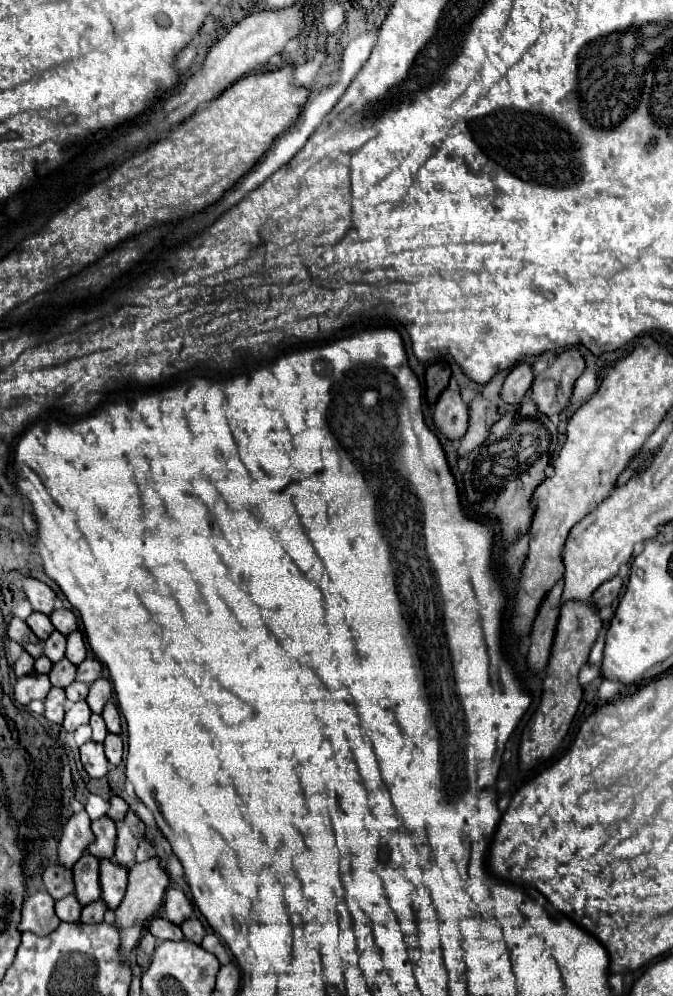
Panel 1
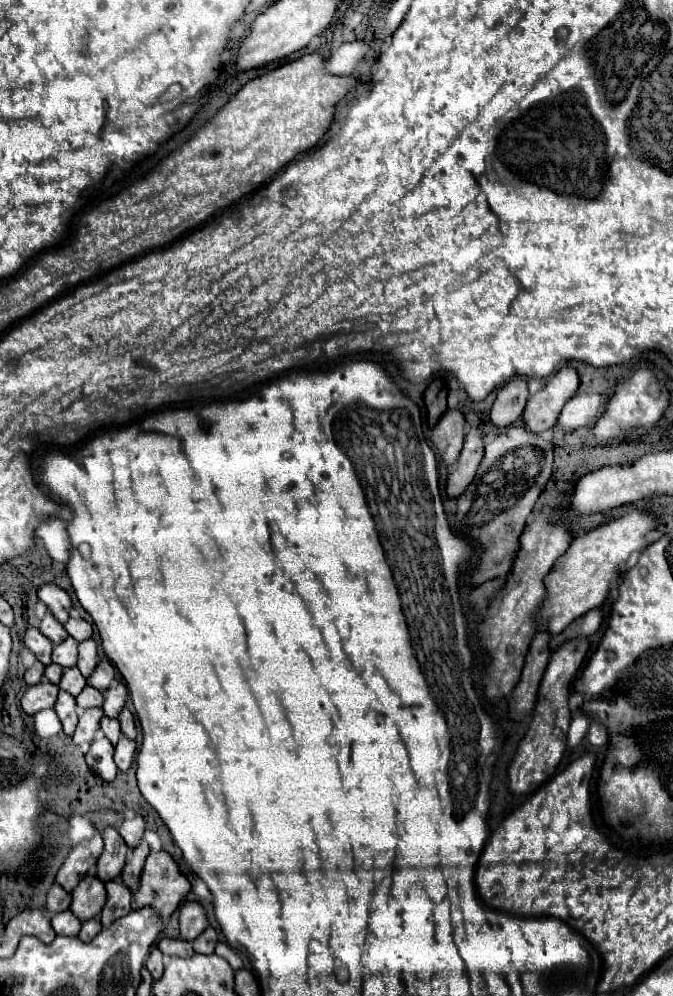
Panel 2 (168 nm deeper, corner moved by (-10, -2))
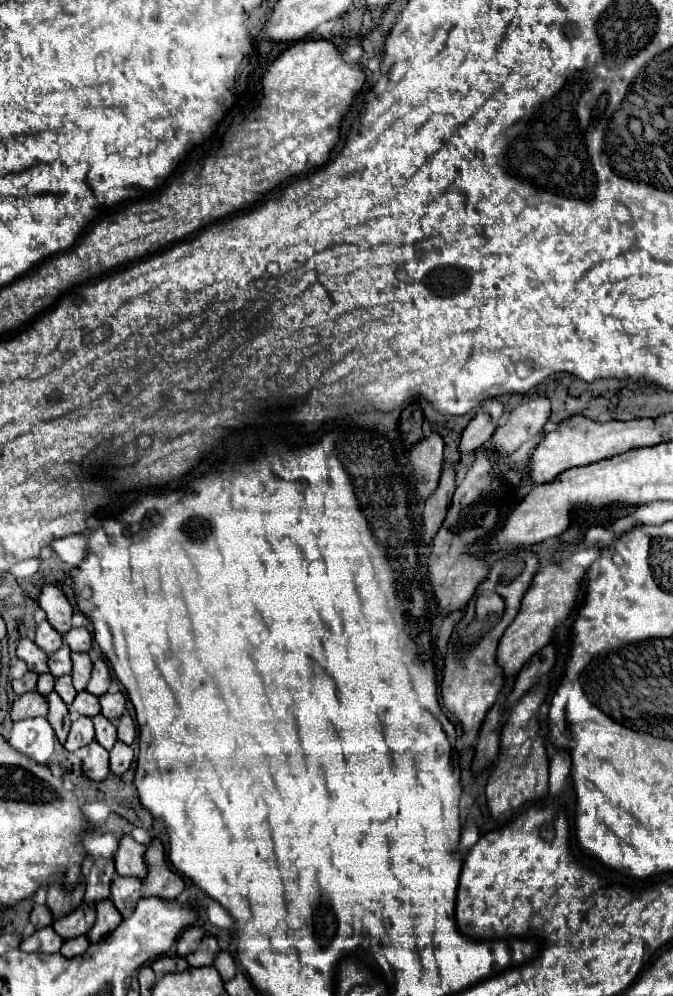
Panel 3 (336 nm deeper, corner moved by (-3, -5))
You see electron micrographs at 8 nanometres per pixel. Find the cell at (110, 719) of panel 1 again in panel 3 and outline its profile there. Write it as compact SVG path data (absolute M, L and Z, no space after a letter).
M125 714L125 716L119 720L117 734L119 734L119 740L125 742L125 744L133 744L133 742L135 742L137 730L135 730L135 722L133 722L133 718L131 718L129 714Z

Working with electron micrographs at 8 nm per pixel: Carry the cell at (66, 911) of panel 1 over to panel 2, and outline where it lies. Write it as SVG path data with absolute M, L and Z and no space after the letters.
M68 909L62 911L60 915L52 915L52 927L58 935L78 935L82 921Z

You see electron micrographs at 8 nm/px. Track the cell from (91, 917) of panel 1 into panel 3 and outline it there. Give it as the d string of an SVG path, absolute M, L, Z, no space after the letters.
M81 936L81 938L71 938L71 940L65 940L65 942L63 942L61 954L63 954L65 958L75 958L75 956L85 954L87 946L89 946L89 940L87 940L85 936Z

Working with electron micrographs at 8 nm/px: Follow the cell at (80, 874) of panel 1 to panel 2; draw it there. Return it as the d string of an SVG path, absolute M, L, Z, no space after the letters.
M86 875L72 893L70 911L74 915L78 915L78 919L88 921L88 919L100 915L104 903L106 903L104 883L100 879L96 879L96 875Z

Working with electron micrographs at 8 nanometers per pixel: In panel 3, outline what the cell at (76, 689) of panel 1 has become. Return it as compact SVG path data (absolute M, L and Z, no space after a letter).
M83 690L83 692L79 692L79 694L75 696L75 700L73 700L73 704L69 706L69 710L71 710L71 712L77 712L77 714L81 714L81 716L93 718L93 716L97 716L97 714L101 712L99 698Z

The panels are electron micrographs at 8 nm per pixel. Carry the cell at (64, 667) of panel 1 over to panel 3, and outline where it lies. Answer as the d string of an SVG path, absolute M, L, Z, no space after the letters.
M61 676L61 678L57 678L57 682L55 682L55 692L61 696L61 700L65 700L67 704L71 704L73 702L73 698L75 698L75 690L73 690L73 684L71 684L71 676Z

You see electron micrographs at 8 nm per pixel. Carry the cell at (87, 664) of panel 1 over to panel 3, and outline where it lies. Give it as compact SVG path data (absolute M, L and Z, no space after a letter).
M101 658L93 664L93 674L91 674L87 692L93 696L103 696L107 692L107 688L109 688L109 668L107 668L105 660Z

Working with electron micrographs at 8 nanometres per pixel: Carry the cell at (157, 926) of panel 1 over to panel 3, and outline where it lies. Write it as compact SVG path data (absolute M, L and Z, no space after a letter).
M161 956L151 962L151 968L157 976L171 974L171 972L183 972L187 968L187 960L181 956Z

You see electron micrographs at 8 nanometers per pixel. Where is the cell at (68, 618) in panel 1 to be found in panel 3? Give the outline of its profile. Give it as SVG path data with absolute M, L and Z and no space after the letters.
M71 628L65 634L65 642L69 644L71 652L89 652L93 646L93 640L87 628Z

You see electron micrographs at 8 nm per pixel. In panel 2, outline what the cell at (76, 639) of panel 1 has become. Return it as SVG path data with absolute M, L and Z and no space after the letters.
M86 639L78 645L78 669L84 677L92 675L94 667L98 665L98 649L94 639Z

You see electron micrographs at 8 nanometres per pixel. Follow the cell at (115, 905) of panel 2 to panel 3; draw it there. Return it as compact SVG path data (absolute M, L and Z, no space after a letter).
M111 900L99 902L95 906L95 912L97 912L95 926L87 934L87 938L89 938L91 944L95 944L101 938L105 938L105 934L111 934L121 924L121 914L117 914L117 908L111 904Z

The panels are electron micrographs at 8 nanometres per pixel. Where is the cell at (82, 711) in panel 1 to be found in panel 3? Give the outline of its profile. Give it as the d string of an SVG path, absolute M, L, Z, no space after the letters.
M81 716L81 718L77 718L77 720L73 722L73 726L71 726L71 730L69 730L69 738L67 738L67 742L65 742L65 748L67 748L69 752L75 752L77 748L91 744L93 740L95 740L95 730L93 730L91 718Z

